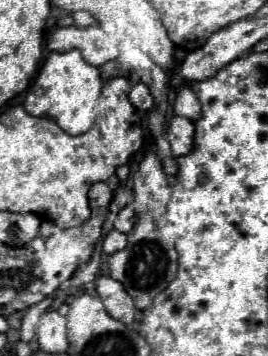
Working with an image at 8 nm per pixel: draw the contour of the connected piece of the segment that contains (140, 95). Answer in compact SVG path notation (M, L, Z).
M139 82L139 84L135 84L135 86L131 88L129 100L131 100L131 104L133 104L139 112L145 112L145 110L149 110L149 108L153 106L153 96L149 94L149 88L147 88L143 82Z

